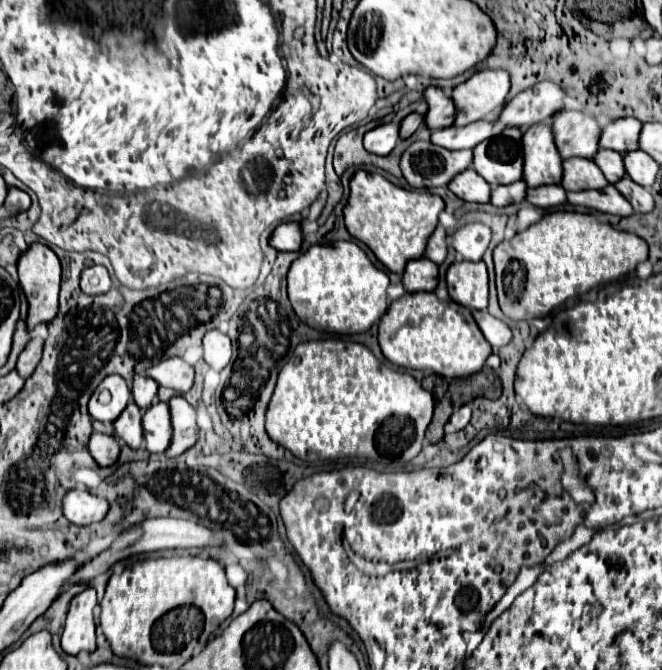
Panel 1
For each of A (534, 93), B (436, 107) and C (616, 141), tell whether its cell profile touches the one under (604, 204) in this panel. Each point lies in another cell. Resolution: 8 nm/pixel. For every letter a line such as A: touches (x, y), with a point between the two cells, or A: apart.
A: apart
B: apart
C: apart

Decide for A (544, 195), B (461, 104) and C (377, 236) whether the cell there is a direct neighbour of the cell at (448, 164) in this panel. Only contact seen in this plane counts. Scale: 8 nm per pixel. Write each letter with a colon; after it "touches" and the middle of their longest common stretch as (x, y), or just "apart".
A: apart
B: apart
C: touches (417, 189)

